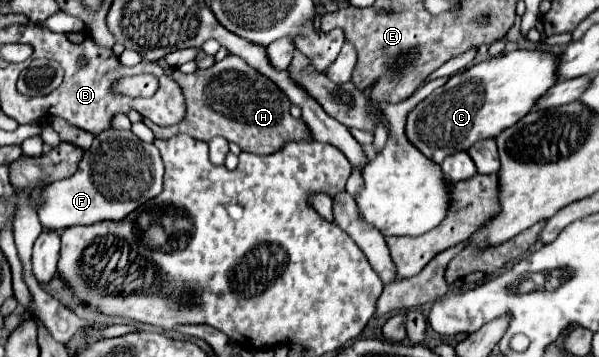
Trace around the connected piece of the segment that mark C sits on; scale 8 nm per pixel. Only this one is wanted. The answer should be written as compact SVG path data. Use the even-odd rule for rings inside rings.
M517 49L475 63L435 89L407 117L407 139L429 159L441 163L447 155L467 151L473 143L495 137L525 117L559 81L557 61L549 51Z

